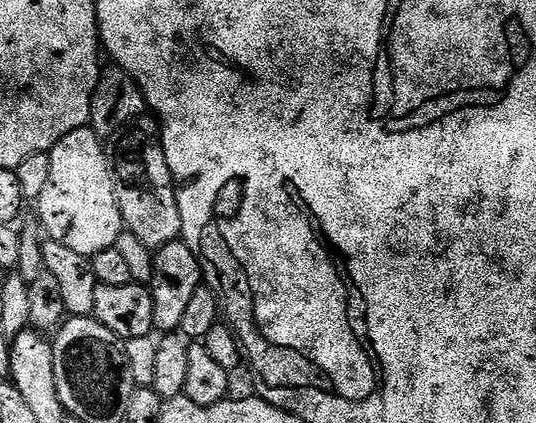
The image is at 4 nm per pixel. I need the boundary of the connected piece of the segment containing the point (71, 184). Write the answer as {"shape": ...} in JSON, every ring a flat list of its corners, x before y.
{"shape":[[90,126,65,134,61,142,51,147,49,183,37,202,37,218,43,223,46,235,88,258,106,248,116,247,119,236,125,231,123,215,115,198,117,181,113,164,103,144]]}

